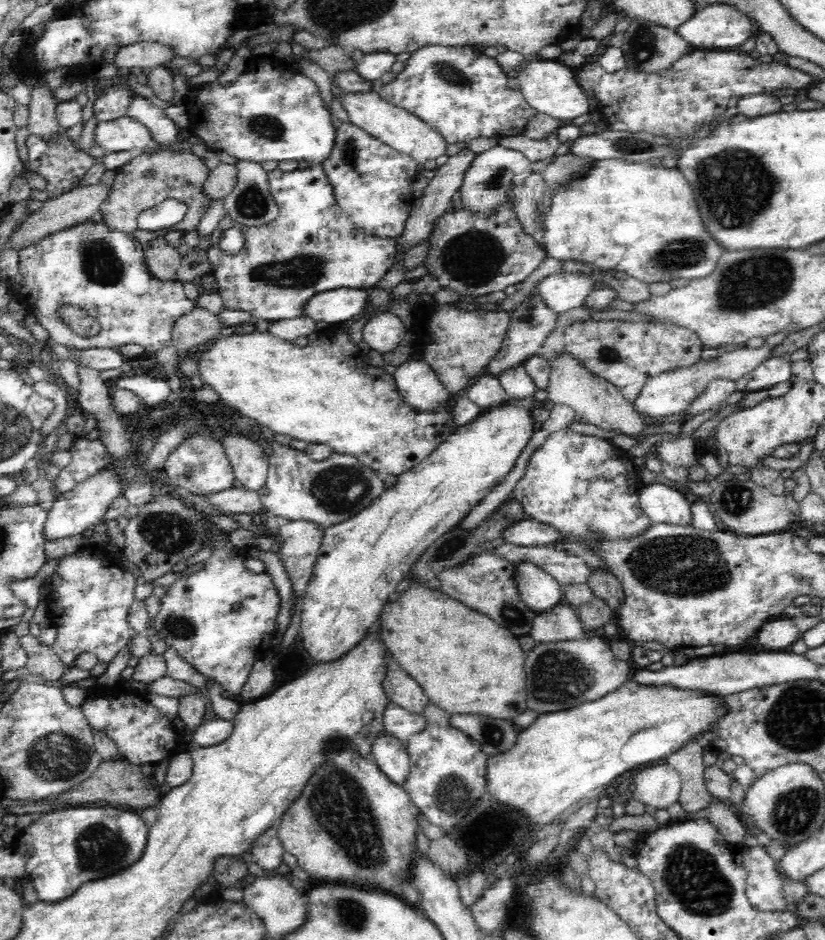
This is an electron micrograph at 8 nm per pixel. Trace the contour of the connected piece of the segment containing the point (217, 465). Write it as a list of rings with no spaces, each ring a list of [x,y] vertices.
[[[204,431],[195,433],[182,444],[178,444],[168,454],[168,458],[164,460],[162,469],[165,471],[167,478],[169,478],[171,486],[184,488],[184,490],[191,492],[193,495],[202,497],[229,490],[235,480],[233,466],[224,450],[224,445],[218,438],[212,437],[212,435],[204,433]]]

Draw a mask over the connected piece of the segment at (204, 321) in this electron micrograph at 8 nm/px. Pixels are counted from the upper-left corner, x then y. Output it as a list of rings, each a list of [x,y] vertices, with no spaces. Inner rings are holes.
[[[194,307],[188,314],[180,316],[172,326],[172,344],[183,356],[196,350],[199,344],[206,343],[220,334],[224,324],[220,321],[220,316],[202,307]]]

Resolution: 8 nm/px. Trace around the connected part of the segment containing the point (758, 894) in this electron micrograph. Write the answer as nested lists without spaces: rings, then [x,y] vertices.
[[[760,845],[740,850],[739,861],[747,871],[745,893],[753,909],[778,911],[787,909],[783,882],[777,864]]]

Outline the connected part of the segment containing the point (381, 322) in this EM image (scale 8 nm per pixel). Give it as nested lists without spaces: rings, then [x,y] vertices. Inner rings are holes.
[[[385,311],[368,320],[363,327],[362,338],[368,349],[387,353],[398,348],[407,331],[399,317]]]

